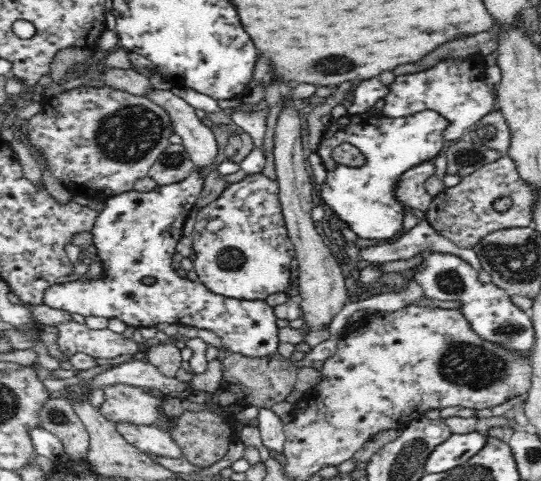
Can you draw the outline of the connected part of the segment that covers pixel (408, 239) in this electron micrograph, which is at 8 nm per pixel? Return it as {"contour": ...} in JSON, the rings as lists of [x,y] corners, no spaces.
{"contour":[[[426,219],[420,220],[415,227],[395,243],[360,247],[353,250],[352,253],[358,254],[370,265],[379,265],[385,262],[394,262],[394,260],[406,260],[414,256],[416,252],[422,252],[422,249],[425,249],[422,256],[434,251],[460,255],[476,272],[483,270],[482,264],[473,250],[470,248],[465,250],[456,245],[454,241],[442,236],[432,228]]]}

